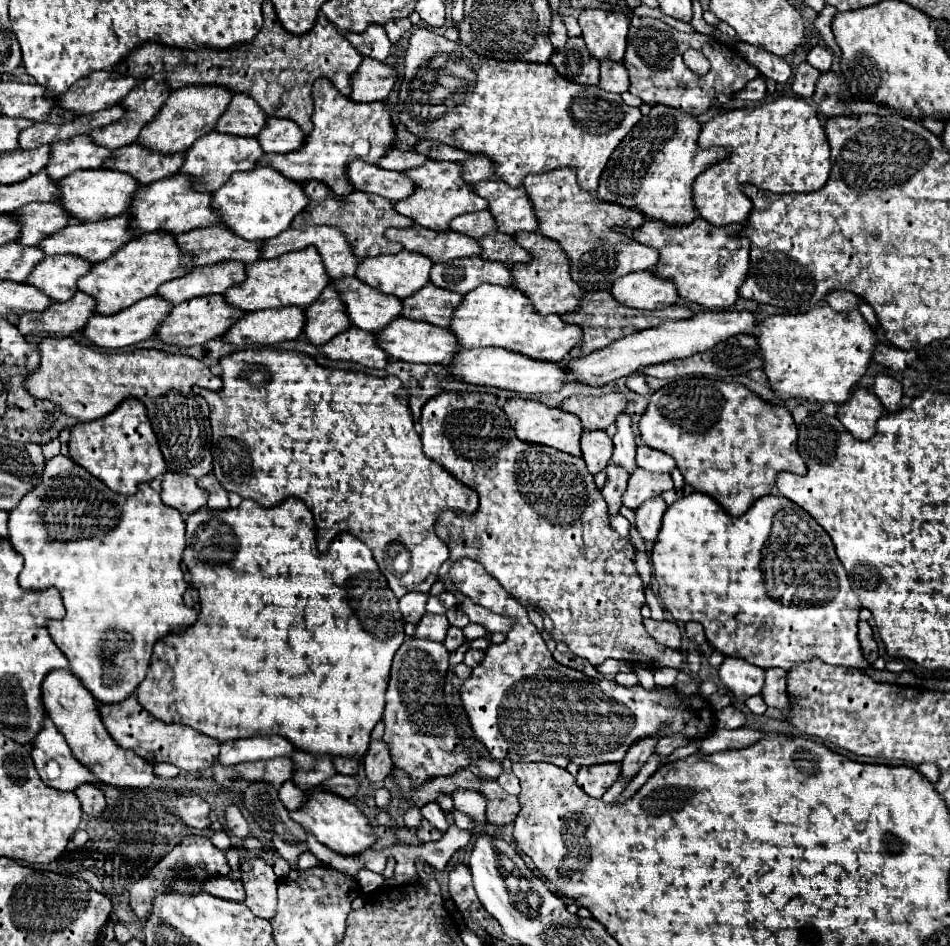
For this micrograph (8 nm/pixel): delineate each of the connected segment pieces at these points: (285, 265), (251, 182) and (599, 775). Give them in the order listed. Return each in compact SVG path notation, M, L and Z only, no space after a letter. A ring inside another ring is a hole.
M306 247L302 251L292 251L274 259L258 259L258 263L248 263L246 281L242 285L234 285L224 295L230 299L230 303L234 303L234 307L242 307L244 311L274 309L280 305L308 307L314 303L314 299L320 297L328 283L330 277L316 247Z
M258 165L252 171L238 171L230 177L226 187L220 187L214 193L214 209L220 211L222 223L236 231L236 235L248 241L266 241L274 235L286 231L300 211L310 203L304 193L304 185L292 179L286 179L280 171L270 165Z
M600 763L600 765L588 765L588 767L580 767L578 775L576 775L576 783L582 787L582 791L590 797L602 797L608 787L612 787L622 769L620 763Z

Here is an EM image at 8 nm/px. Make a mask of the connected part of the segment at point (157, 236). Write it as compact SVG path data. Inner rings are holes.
M166 231L156 233L142 233L134 241L128 243L128 247L120 249L114 257L96 263L82 279L78 279L78 289L96 297L98 307L96 311L100 315L114 315L136 301L150 297L158 291L158 287L170 279L184 277L194 269L194 255L188 255L178 247L174 235L166 235Z

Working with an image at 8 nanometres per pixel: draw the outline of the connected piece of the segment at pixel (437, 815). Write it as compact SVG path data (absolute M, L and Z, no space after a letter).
M426 803L424 807L422 807L422 817L426 819L426 821L430 821L436 829L440 829L440 831L446 831L448 829L448 821L444 819L444 811L436 805L436 803Z

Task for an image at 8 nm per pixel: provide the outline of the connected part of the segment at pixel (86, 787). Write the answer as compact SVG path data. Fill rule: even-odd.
M84 783L78 787L78 791L74 791L76 797L80 799L82 803L82 811L88 813L88 815L100 815L102 809L106 807L106 799L104 799L104 793L98 785L94 783Z

